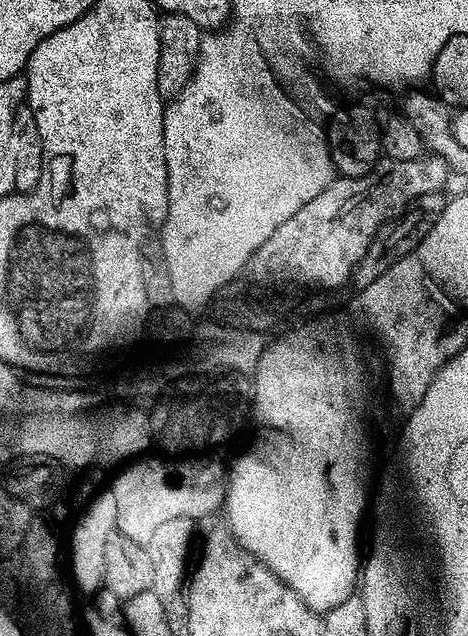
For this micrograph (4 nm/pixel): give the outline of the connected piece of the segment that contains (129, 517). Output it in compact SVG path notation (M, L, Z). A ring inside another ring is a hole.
M134 460L127 468L120 469L115 474L114 481L108 484L109 491L116 498L117 531L123 532L130 540L145 541L156 530L156 526L169 522L171 518L188 518L201 522L205 516L213 514L217 504L219 507L219 497L217 500L216 497L209 496L211 493L205 488L191 488L188 484L175 482L168 475L167 469L159 464L154 460Z

